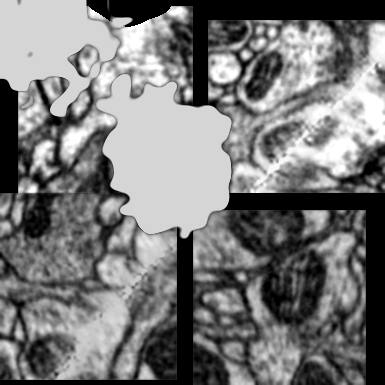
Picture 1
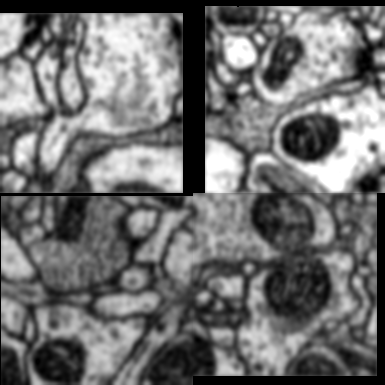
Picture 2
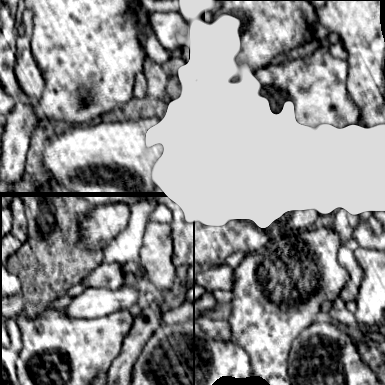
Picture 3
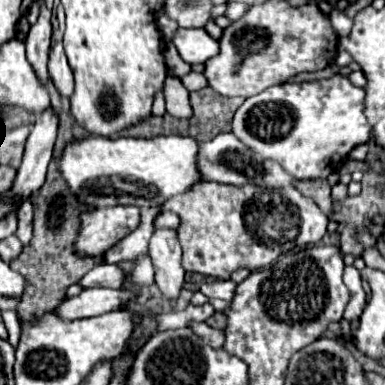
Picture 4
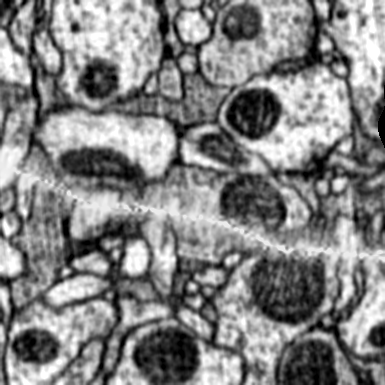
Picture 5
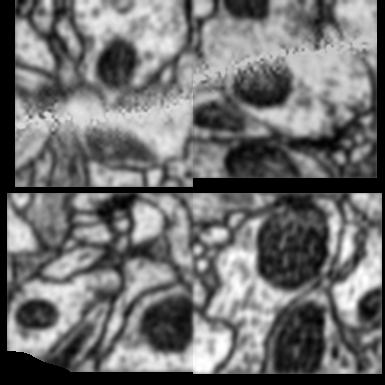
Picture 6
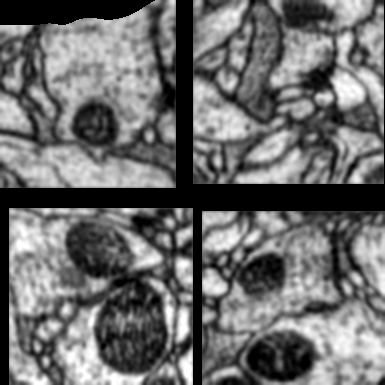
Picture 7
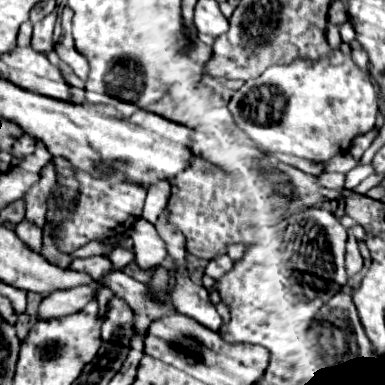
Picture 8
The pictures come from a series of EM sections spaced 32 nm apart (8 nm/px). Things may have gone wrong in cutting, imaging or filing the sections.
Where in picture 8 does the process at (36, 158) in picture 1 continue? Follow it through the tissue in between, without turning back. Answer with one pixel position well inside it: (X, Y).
(2, 137)

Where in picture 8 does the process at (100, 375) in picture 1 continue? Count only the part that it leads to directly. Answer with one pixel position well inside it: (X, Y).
(54, 351)

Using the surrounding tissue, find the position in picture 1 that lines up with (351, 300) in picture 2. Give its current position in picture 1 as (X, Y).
(348, 290)

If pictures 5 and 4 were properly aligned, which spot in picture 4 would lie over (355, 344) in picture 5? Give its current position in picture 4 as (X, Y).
(368, 350)

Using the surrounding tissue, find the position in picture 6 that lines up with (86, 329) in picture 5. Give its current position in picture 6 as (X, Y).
(91, 297)

